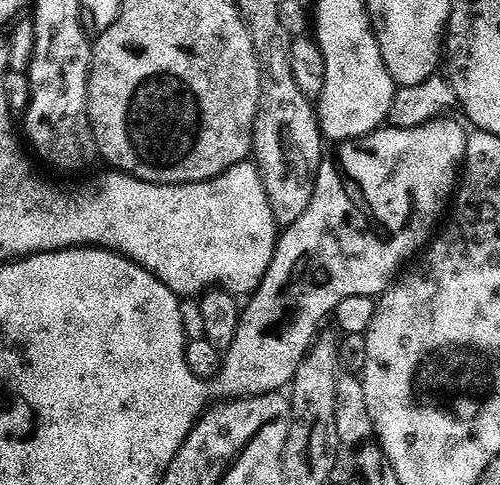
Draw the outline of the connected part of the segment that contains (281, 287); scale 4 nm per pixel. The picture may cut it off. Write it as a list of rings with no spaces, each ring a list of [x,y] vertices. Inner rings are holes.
[[[442,118],[434,123],[427,124],[426,126],[418,126],[417,128],[394,128],[391,126],[385,126],[375,132],[370,136],[365,136],[363,140],[357,140],[355,142],[348,142],[343,145],[344,148],[340,152],[340,161],[337,164],[332,164],[332,162],[325,163],[324,167],[320,169],[320,177],[316,180],[316,196],[312,199],[312,205],[308,208],[306,214],[301,218],[298,223],[291,225],[287,229],[288,232],[279,237],[276,253],[274,254],[274,258],[272,259],[272,265],[270,266],[270,270],[268,271],[266,279],[264,279],[263,284],[260,285],[259,291],[257,291],[250,300],[252,305],[247,306],[246,308],[246,327],[239,333],[238,337],[238,349],[240,348],[240,353],[237,356],[229,355],[226,360],[226,366],[220,372],[220,378],[218,381],[218,387],[220,387],[220,392],[224,396],[224,398],[247,398],[249,396],[270,396],[276,393],[279,393],[281,390],[287,389],[289,385],[291,385],[292,380],[298,374],[298,368],[302,366],[302,362],[308,356],[308,351],[312,349],[313,344],[316,343],[322,329],[325,327],[324,319],[331,317],[333,313],[335,313],[336,307],[341,304],[346,298],[354,298],[357,294],[362,294],[363,296],[371,296],[373,298],[379,298],[384,295],[385,292],[388,291],[389,288],[392,287],[393,284],[396,283],[398,277],[405,271],[406,265],[404,263],[407,260],[415,261],[417,259],[418,254],[423,253],[425,249],[429,247],[430,241],[437,235],[438,229],[441,227],[440,219],[444,216],[444,211],[449,211],[450,201],[453,199],[454,193],[458,188],[458,181],[462,176],[462,169],[464,166],[464,156],[468,153],[468,140],[470,137],[470,132],[467,127],[463,123],[459,124],[458,121],[452,120],[456,118]]]

